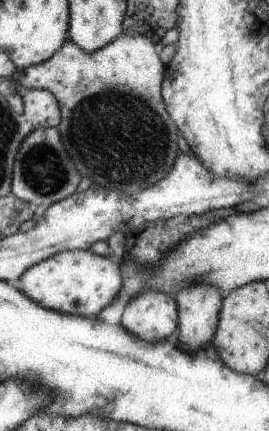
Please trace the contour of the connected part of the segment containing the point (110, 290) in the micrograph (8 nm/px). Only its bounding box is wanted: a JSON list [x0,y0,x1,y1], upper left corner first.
[19,250,124,318]

